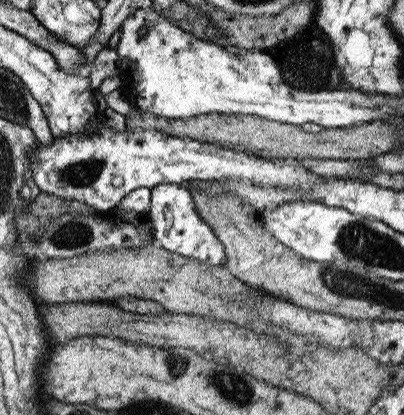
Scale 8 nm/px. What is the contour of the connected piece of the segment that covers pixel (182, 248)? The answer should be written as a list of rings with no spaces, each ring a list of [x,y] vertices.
[[[162,183],[151,188],[151,207],[149,211],[157,245],[171,253],[192,258],[200,265],[225,266],[224,245],[217,239],[207,222],[197,213],[195,202],[183,184]]]

